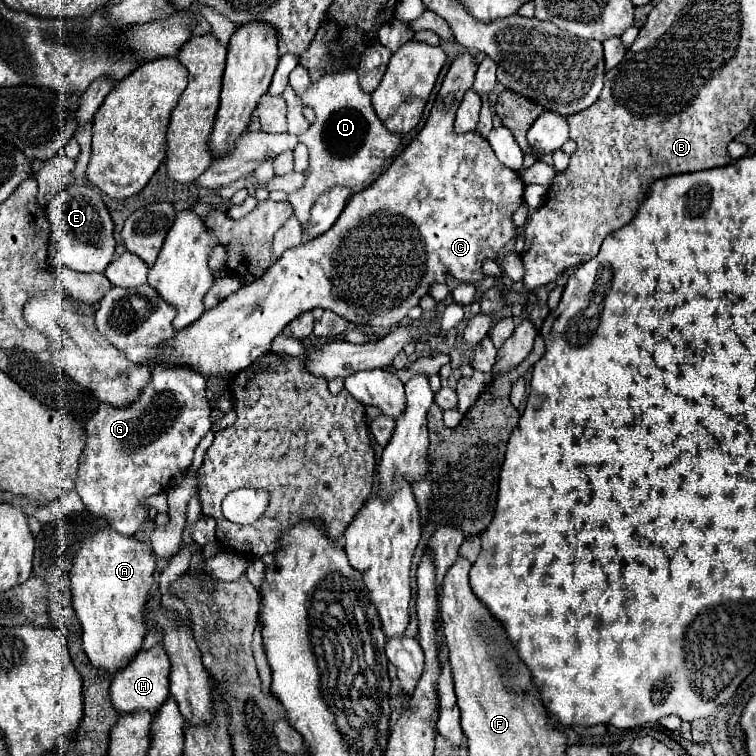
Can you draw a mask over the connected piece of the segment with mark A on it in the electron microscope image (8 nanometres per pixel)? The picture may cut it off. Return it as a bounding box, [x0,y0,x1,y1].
[71,528,155,674]

